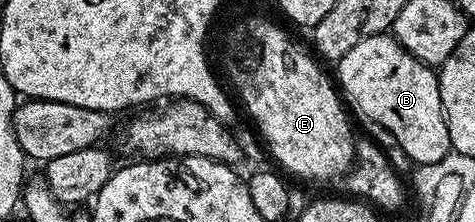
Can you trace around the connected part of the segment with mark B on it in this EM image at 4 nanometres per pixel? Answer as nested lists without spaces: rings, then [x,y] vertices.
[[[388,33],[377,37],[365,37],[365,41],[349,49],[349,53],[345,53],[345,57],[337,61],[337,67],[339,67],[337,83],[349,103],[349,98],[351,98],[350,106],[352,108],[355,106],[364,120],[372,119],[397,137],[398,144],[405,149],[412,164],[420,165],[441,161],[451,151],[449,129],[441,105],[441,89],[436,68],[427,67],[421,61],[417,61],[417,57],[413,57],[413,53],[405,50],[396,41],[394,35]]]

